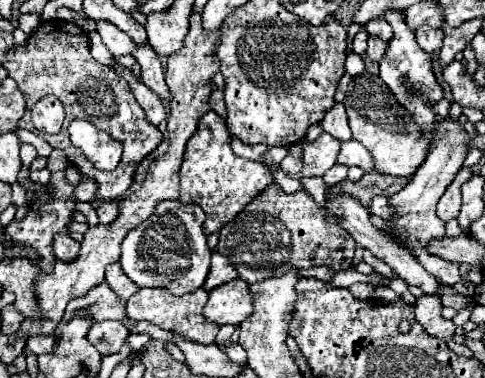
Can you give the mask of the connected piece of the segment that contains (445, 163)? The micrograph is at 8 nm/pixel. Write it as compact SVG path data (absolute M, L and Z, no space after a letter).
M451 118L437 122L437 134L429 146L429 154L427 154L425 162L421 164L417 174L411 178L411 182L401 192L397 192L389 198L389 206L395 208L395 216L387 222L389 228L393 228L391 236L399 238L405 244L405 248L417 258L417 262L429 274L433 274L435 278L439 278L447 286L453 286L455 282L461 280L459 264L447 262L447 260L431 254L427 250L427 246L431 240L445 236L445 222L441 222L437 218L435 208L437 208L439 198L443 196L443 190L453 182L455 174L461 170L463 160L467 156L467 144L469 144L469 134L463 130L461 122L455 122Z

